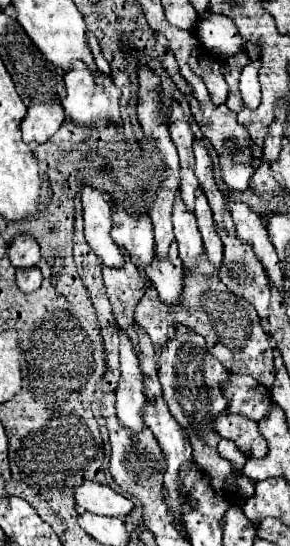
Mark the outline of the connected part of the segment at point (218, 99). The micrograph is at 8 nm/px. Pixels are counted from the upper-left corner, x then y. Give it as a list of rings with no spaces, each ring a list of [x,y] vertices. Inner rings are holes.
[[[199,46],[197,50],[193,50],[189,66],[199,78],[203,78],[203,82],[211,94],[211,100],[215,104],[225,104],[229,92],[227,92],[227,84],[219,70],[219,62],[201,62],[201,60],[205,60],[205,50]]]

